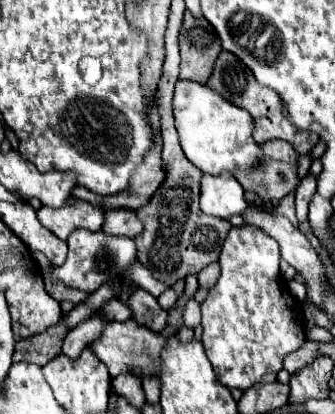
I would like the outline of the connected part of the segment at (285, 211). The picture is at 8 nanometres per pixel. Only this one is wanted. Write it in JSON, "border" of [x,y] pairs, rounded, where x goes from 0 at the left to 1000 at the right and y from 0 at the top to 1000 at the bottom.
{"border":[[[860,466],[848,481],[836,481],[836,495],[812,505],[812,514],[842,519],[854,529],[866,529],[866,539],[878,548],[890,548],[890,529],[884,529],[884,500],[878,500],[878,466]]]}

